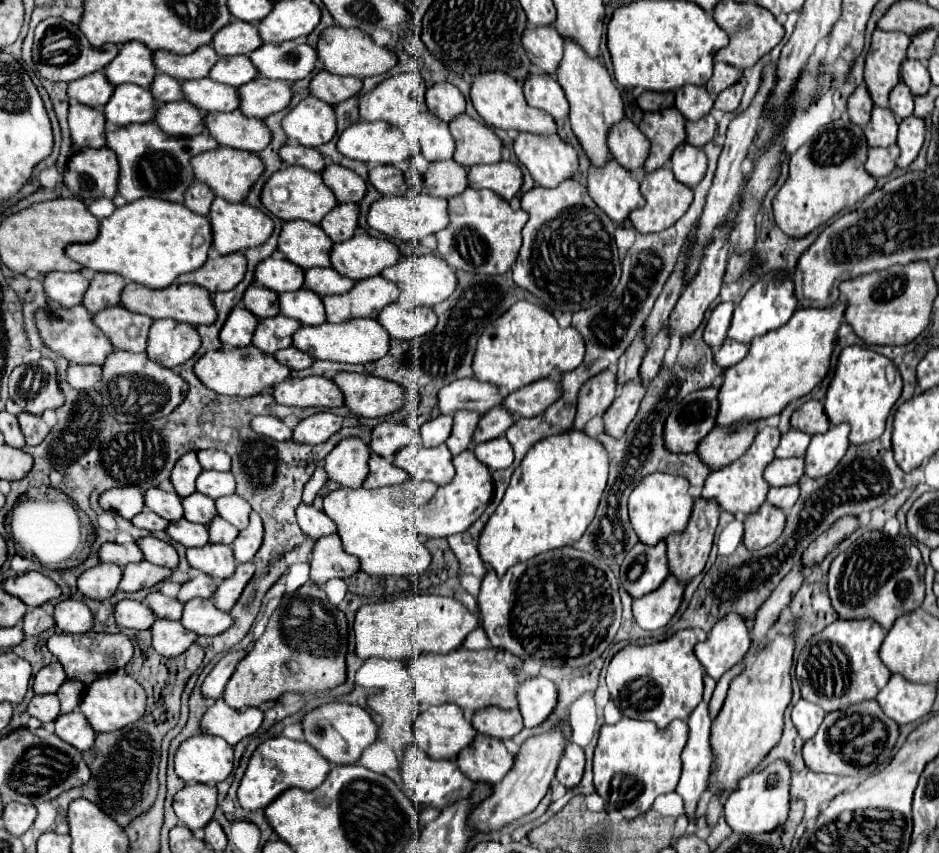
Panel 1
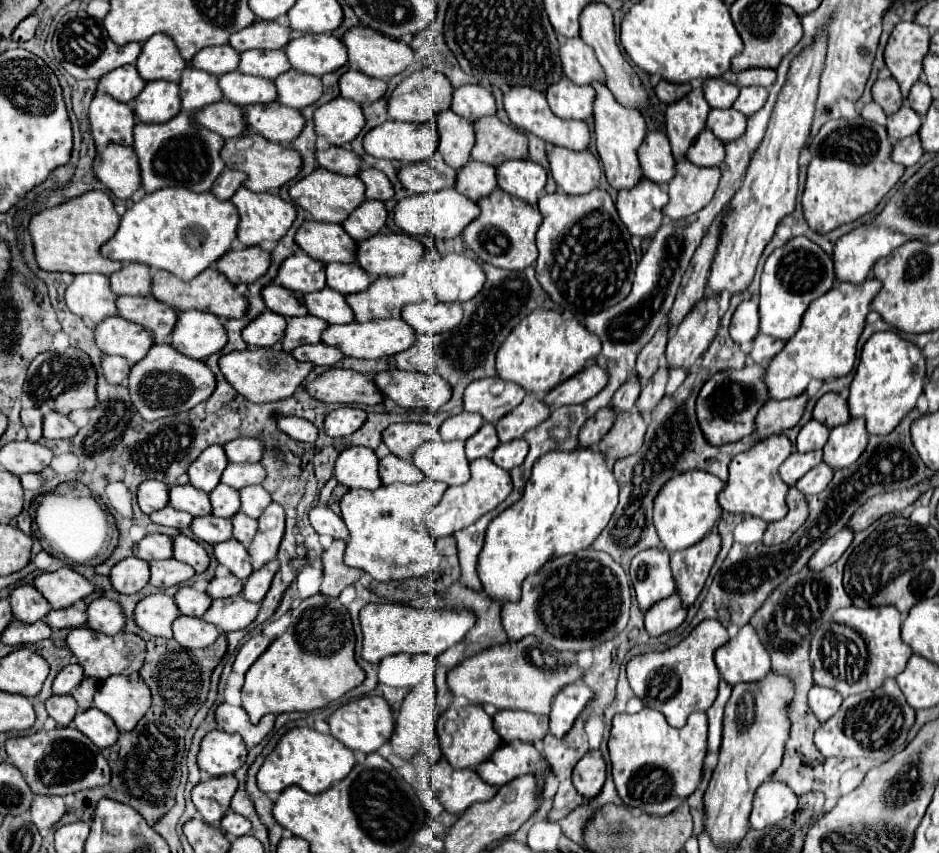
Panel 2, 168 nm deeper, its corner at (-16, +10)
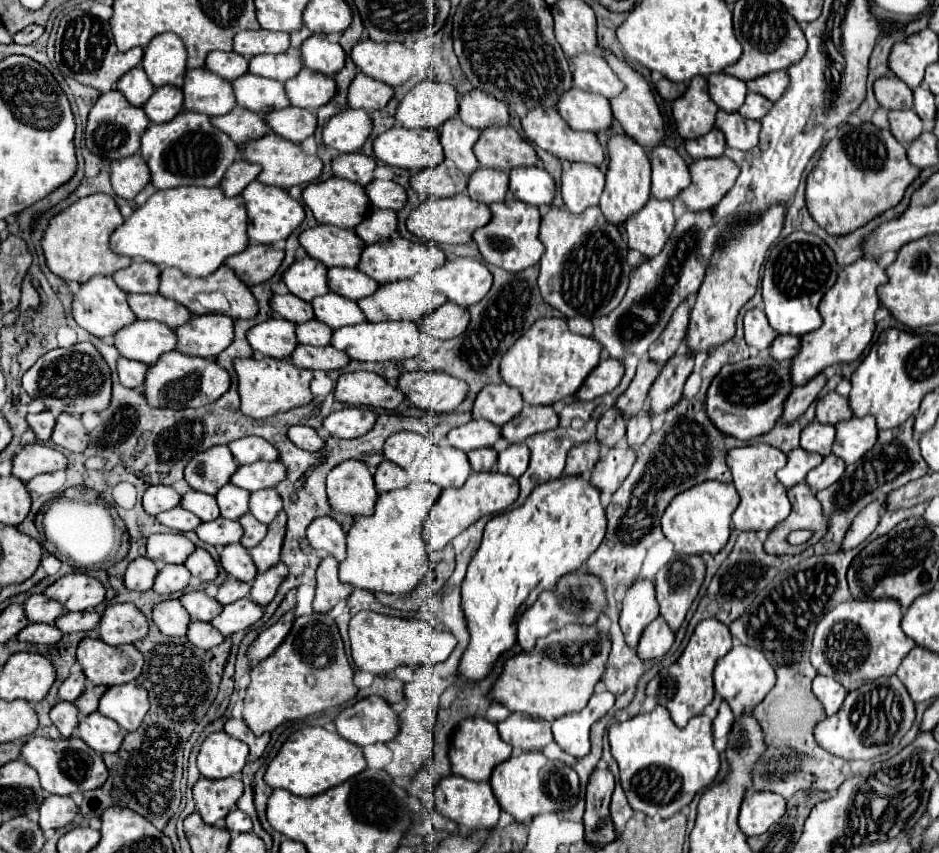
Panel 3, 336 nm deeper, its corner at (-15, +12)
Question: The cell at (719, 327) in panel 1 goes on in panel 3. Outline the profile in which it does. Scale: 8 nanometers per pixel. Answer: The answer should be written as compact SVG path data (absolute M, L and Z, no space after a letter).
M759 308L747 310L743 324L745 324L745 342L751 348L767 350L771 340L775 340L775 336L777 336L777 332L773 332L773 328L767 324L765 312Z

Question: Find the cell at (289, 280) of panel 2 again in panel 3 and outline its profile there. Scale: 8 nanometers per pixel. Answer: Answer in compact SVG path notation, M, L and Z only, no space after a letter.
M305 256L303 260L295 260L285 272L283 282L287 284L289 292L311 302L311 298L321 296L329 290L327 286L327 266L315 258Z

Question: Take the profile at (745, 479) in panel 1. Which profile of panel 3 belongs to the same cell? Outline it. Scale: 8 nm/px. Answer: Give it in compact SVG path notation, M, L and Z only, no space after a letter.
M749 444L741 448L733 448L727 454L727 464L733 472L733 486L737 488L739 494L739 506L731 514L733 526L737 530L773 530L779 522L783 522L789 512L791 504L787 500L787 490L785 486L777 480L775 472L783 468L787 462L787 456L769 444Z

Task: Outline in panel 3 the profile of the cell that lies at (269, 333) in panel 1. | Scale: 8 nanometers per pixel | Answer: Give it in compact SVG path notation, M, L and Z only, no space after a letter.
M307 320L295 326L297 342L299 344L313 344L313 346L327 346L331 340L331 328L319 320Z

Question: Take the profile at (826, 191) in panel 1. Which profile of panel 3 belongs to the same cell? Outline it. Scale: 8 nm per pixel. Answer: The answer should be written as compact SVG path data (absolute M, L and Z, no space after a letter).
M869 122L857 126L843 124L807 176L807 210L829 234L839 236L853 232L881 212L897 206L905 188L919 172L919 168L909 164L903 144L899 144L889 130L877 130Z

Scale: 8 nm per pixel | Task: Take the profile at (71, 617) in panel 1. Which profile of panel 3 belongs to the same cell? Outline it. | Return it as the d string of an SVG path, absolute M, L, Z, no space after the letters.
M109 604L99 620L99 636L111 646L133 644L147 630L147 618L133 604Z

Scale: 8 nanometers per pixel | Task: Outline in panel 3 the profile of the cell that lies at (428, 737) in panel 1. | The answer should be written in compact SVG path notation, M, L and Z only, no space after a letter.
M471 716L471 718L463 718L459 728L455 730L451 748L449 748L449 762L451 762L451 770L453 774L465 776L469 780L489 780L491 772L497 764L501 764L503 760L507 760L511 756L511 746L507 742L501 740L497 726L481 716Z

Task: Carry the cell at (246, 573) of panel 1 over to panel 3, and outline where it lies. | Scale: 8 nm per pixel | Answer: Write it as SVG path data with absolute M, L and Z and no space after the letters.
M283 562L271 566L271 568L269 568L267 572L263 572L263 574L257 574L255 580L253 580L249 598L251 598L253 602L257 602L259 606L267 606L267 604L273 600L277 588L279 588L279 584L283 582L285 576L287 576L287 566L285 566Z

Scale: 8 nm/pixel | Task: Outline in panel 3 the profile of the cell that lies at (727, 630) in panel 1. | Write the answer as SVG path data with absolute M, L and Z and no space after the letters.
M741 644L741 646L731 648L725 656L721 656L717 660L715 670L713 670L713 680L715 680L715 692L731 706L733 714L739 716L747 708L753 710L765 698L765 694L775 684L775 672L771 668L769 660L763 656L763 652Z

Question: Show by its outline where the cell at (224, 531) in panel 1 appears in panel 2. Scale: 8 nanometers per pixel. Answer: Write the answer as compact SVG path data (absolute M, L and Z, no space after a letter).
M238 512L238 514L234 514L232 524L234 524L234 538L238 542L242 542L244 546L248 546L252 542L252 538L254 538L256 530L258 530L258 522L248 518L244 512Z

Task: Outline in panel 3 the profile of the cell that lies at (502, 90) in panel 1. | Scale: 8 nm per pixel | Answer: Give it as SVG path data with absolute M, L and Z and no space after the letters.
M535 106L531 110L527 110L525 116L521 116L521 126L525 136L541 146L543 150L551 152L553 156L561 158L561 160L571 160L571 162L589 162L589 164L601 164L605 160L605 150L599 144L597 136L593 132L579 132L579 130L571 130L567 126L567 122L559 116L559 112L555 108L547 108L547 112L541 106Z

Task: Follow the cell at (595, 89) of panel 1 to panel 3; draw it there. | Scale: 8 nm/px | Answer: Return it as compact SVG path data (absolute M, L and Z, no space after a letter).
M609 134L607 150L609 150L609 164L607 164L605 190L601 194L601 208L603 208L603 214L607 216L607 220L611 220L611 224L619 226L633 212L643 208L643 204L647 202L647 198L651 194L651 190L649 190L651 164L645 154L645 148L641 148L641 144L637 144L637 140L633 140L633 136L629 136L629 134Z

